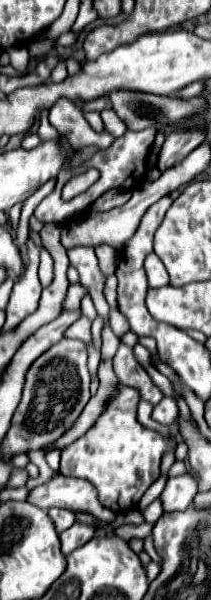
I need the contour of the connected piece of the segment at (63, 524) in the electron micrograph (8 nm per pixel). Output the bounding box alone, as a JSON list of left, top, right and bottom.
[48,508,76,534]

